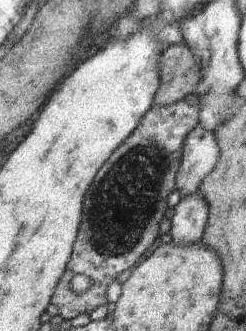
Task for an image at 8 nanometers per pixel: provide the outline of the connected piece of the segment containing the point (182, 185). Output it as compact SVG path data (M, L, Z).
M200 124L190 132L184 142L182 167L176 180L176 189L183 199L199 191L202 182L215 170L221 156L219 150L214 132Z

